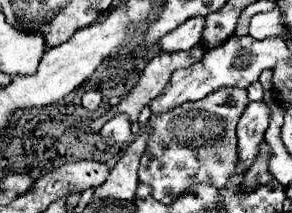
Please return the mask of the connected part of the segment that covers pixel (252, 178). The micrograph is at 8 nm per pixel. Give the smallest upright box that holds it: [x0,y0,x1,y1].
[241,142,273,192]

